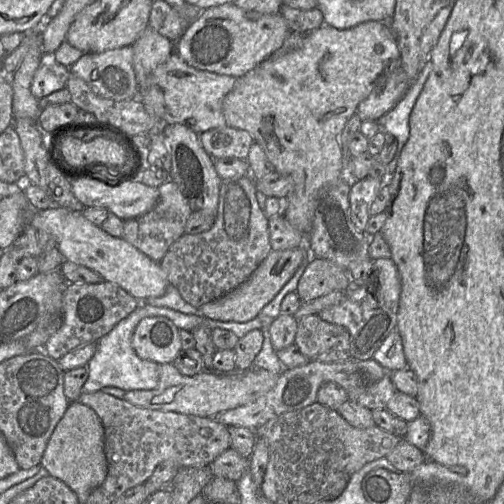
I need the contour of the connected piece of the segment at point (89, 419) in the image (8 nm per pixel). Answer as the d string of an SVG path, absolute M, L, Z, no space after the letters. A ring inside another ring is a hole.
M78 401L70 402L48 441L40 466L67 484L76 493L79 503L85 503L90 493L104 482L108 472L105 432L92 408Z

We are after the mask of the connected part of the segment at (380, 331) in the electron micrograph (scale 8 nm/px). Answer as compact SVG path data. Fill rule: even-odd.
M391 257L378 258L373 260L372 272L377 276L377 286L374 293L369 292L365 285L357 286L350 283L348 288L343 291L342 300L338 304L325 308L317 314L322 320L347 329L350 335L350 358L359 360L371 359L388 334L396 328L397 323L397 311L401 293L401 282L397 266Z

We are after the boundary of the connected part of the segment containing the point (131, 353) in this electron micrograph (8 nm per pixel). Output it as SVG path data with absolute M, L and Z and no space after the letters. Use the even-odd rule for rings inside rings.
M140 302L139 306L126 318L117 323L114 328L97 342L97 350L87 367L88 378L82 387L82 392L90 393L101 390L103 387L118 387L122 390L152 390L159 384L159 364L141 359L132 346L132 337L138 323L147 317L162 316L171 320L179 329L191 331L197 327L209 329L222 328L235 333L239 338L254 329L262 329L263 324L259 316L247 322L219 321L204 315L184 314L166 307L156 307Z

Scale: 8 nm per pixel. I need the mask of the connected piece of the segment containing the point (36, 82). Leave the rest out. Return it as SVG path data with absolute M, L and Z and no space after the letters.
M42 54L42 63L32 80L31 93L40 100L66 87L69 75L69 67L56 62L52 55Z

